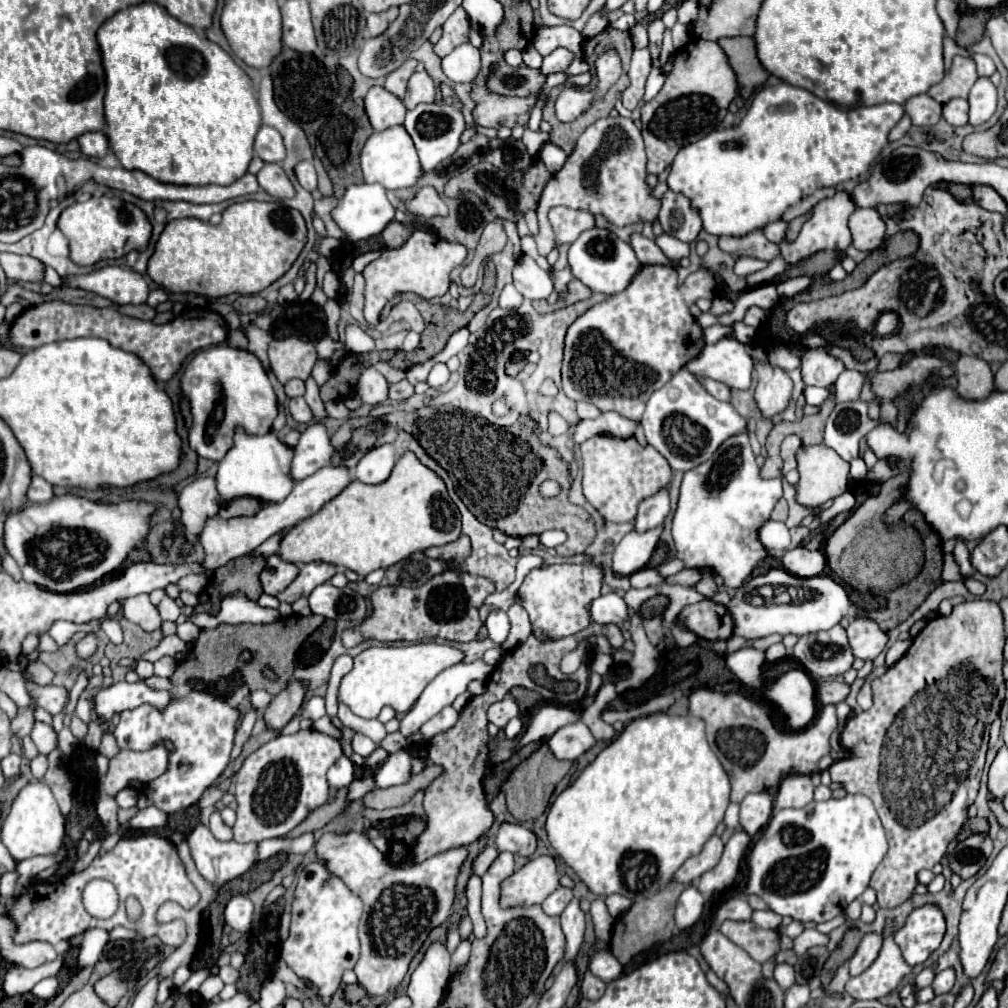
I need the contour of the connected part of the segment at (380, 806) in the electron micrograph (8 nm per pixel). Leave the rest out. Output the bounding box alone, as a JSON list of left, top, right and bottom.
[362,764,444,810]

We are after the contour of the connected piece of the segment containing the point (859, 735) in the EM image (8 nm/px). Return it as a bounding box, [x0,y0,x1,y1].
[828,600,1004,908]

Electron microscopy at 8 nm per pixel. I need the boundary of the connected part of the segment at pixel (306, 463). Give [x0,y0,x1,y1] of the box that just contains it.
[290,422,332,480]

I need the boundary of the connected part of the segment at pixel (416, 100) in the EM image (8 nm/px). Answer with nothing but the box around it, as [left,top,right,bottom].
[404,72,436,110]

